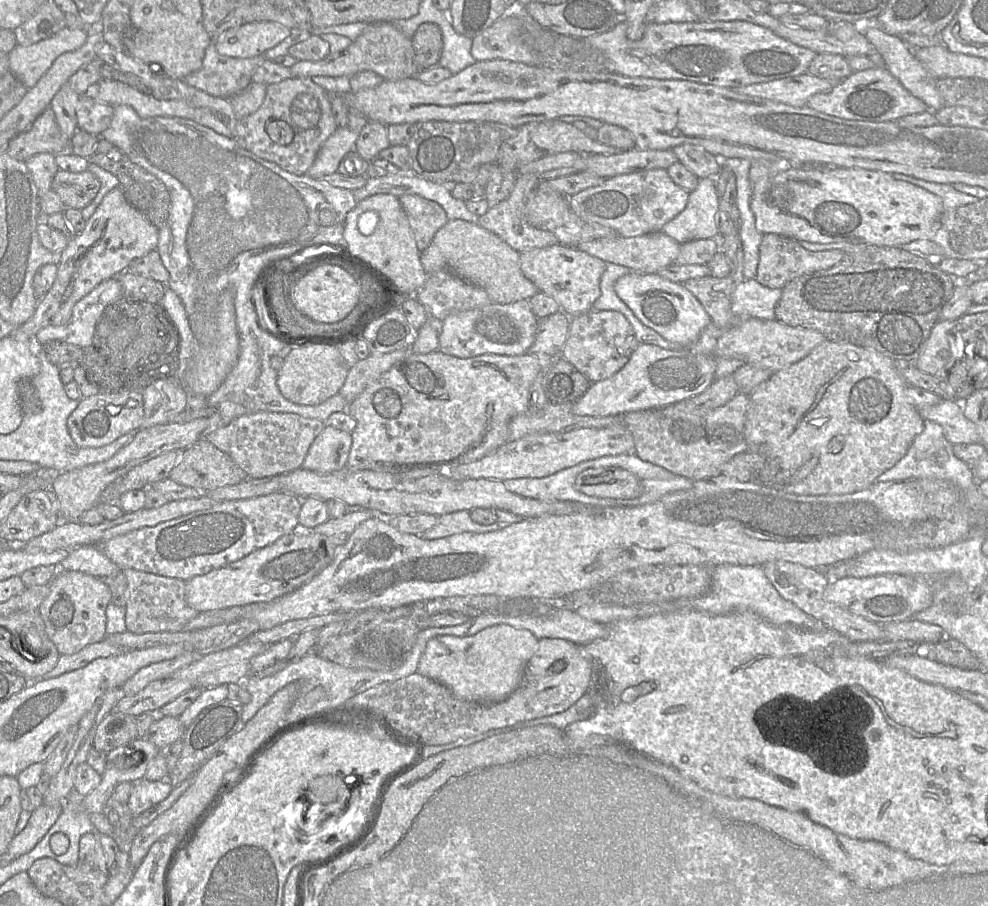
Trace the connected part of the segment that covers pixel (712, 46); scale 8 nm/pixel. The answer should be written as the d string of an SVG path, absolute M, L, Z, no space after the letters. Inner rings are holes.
M623 16L609 31L585 37L606 58L608 72L628 77L678 79L737 89L808 72L815 51L799 46L760 25L735 21L648 22L639 40L627 37Z

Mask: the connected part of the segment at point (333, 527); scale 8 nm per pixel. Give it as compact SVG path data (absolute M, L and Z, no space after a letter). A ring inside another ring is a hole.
M364 508L356 512L346 512L339 518L329 518L326 522L316 526L311 531L325 536L337 547L347 541L358 525L373 516L371 510Z

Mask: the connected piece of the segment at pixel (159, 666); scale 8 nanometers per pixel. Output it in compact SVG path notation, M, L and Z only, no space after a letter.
M186 651L173 659L163 660L139 669L122 686L124 696L137 694L153 681L171 678L173 673L190 665L200 656L202 655L193 651Z

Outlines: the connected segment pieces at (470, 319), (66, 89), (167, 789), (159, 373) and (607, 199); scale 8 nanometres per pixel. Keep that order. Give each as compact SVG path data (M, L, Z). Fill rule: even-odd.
M528 300L509 304L491 303L446 316L440 325L438 350L457 358L483 354L523 355L528 353L534 342L538 324L539 319L532 312Z
M65 83L53 97L50 106L55 113L57 124L61 132L70 140L76 132L76 106L81 96Z
M143 778L131 783L132 791L127 805L133 816L138 816L152 806L162 802L173 789L167 779L149 781Z
M121 299L105 308L96 325L92 343L83 348L76 365L84 370L88 380L93 381L100 392L142 391L157 380L176 377L179 348L178 328L161 304Z
M659 168L606 178L600 185L570 196L569 206L579 218L586 222L609 227L622 237L632 237L661 232L668 222L686 208L688 200L689 193L677 185L665 169Z

